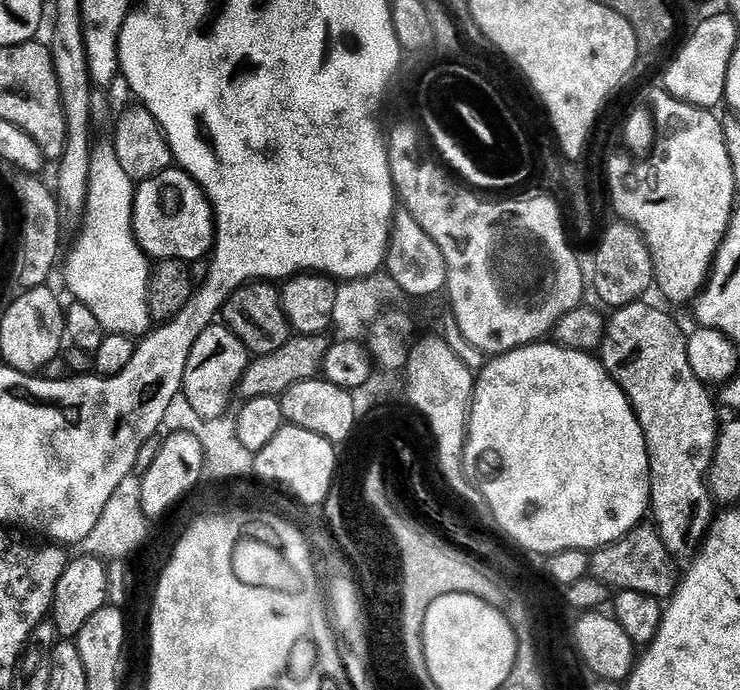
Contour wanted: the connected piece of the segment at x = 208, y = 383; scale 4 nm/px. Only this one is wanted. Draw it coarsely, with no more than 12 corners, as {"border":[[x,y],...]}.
{"border":[[223,322],[198,334],[182,392],[224,414],[250,363]]}

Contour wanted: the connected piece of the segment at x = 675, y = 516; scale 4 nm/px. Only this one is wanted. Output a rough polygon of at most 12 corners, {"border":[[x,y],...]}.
{"border":[[635,302],[598,359],[650,458],[650,516],[669,552],[709,499],[714,396],[687,335]]}

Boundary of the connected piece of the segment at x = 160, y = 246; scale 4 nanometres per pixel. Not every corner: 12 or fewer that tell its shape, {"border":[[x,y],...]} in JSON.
{"border":[[179,167],[139,181],[132,229],[153,261],[193,262],[212,206]]}

